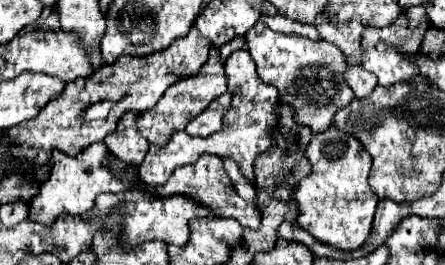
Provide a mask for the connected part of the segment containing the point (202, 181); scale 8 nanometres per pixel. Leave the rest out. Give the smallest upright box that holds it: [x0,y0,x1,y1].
[108,154,260,228]

